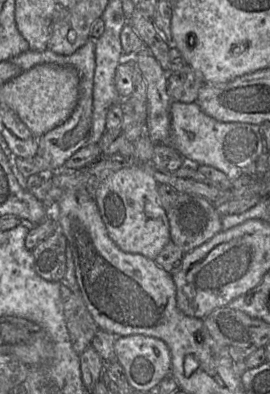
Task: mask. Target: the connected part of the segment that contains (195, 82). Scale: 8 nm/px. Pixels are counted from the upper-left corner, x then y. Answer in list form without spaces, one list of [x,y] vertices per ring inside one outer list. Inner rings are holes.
[[[188,64],[177,72],[168,72],[167,92],[174,102],[193,103],[204,81]]]

